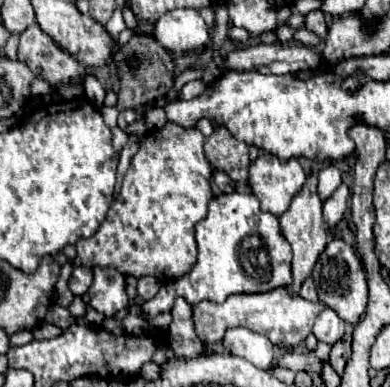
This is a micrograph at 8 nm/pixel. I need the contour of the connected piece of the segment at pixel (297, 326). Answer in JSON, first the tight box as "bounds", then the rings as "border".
{"bounds":[192,288,324,346],"border":[[[278,288],[278,290],[270,290],[270,292],[258,292],[258,294],[234,294],[234,296],[228,296],[224,304],[204,300],[204,302],[198,302],[192,306],[194,328],[196,328],[198,338],[204,344],[222,340],[224,332],[228,328],[244,326],[252,332],[264,334],[274,344],[286,344],[286,346],[296,346],[298,342],[302,342],[312,332],[314,320],[322,308],[324,308],[322,304],[306,302],[300,296],[290,298],[286,294],[286,288]]]}

